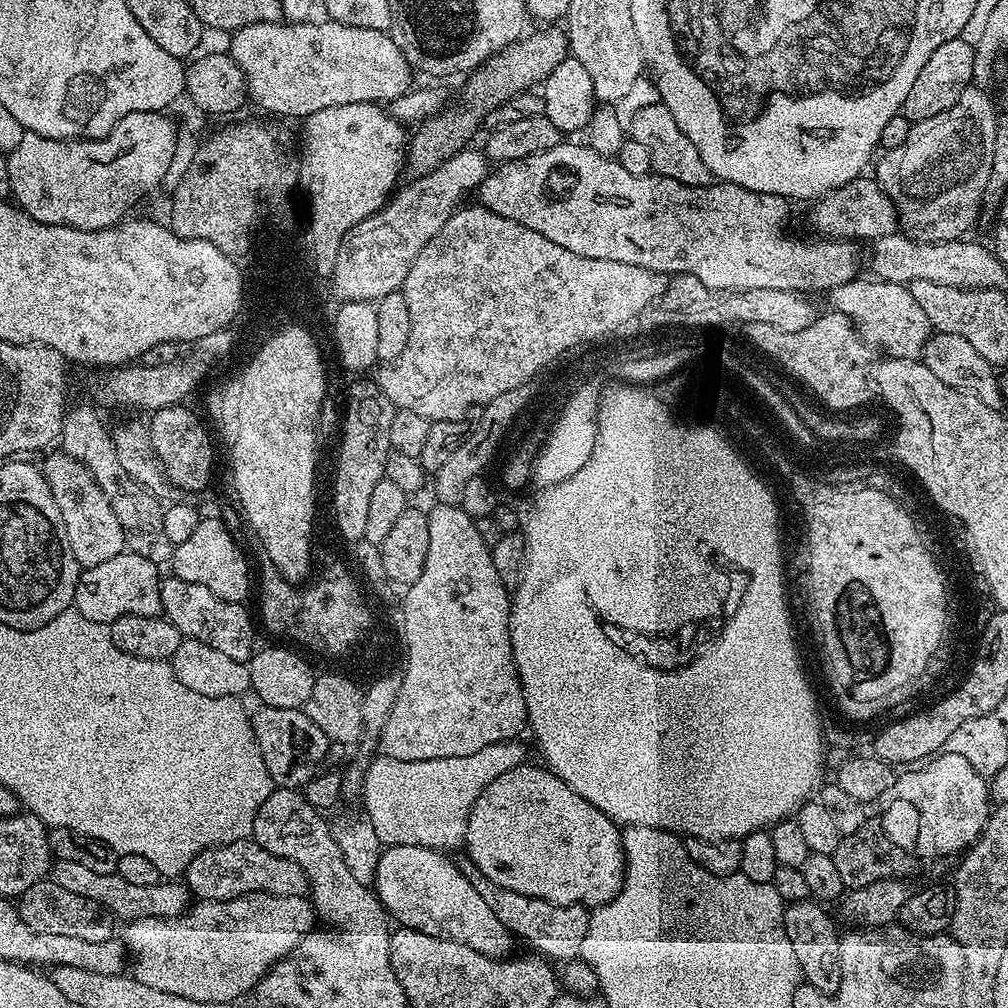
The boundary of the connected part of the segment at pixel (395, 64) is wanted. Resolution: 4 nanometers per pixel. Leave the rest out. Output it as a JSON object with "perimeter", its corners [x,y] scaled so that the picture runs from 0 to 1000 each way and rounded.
{"perimeter":[[[332,22],[310,23],[249,24],[229,33],[228,54],[242,71],[247,96],[251,100],[254,98],[264,110],[271,111],[274,114],[271,116],[304,117],[315,109],[321,109],[323,105],[337,105],[347,101],[388,101],[410,86],[411,68],[385,32]]]}

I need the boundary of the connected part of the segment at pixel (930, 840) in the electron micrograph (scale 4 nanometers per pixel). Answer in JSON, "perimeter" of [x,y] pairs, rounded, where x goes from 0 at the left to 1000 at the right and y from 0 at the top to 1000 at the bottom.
{"perimeter":[[[938,745],[936,748],[924,751],[920,757],[908,764],[894,765],[884,786],[921,788],[919,796],[921,796],[921,810],[925,808],[923,812],[925,817],[919,817],[921,825],[913,825],[913,848],[925,845],[928,849],[934,850],[944,849],[947,845],[955,846],[967,837],[980,818],[981,775],[972,770],[970,764],[966,764],[966,760],[962,760],[962,756],[954,752],[954,748]]]}

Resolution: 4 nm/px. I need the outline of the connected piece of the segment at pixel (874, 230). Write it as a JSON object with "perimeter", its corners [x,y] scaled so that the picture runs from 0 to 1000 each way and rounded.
{"perimeter":[[[861,173],[849,175],[825,190],[817,191],[805,206],[806,222],[817,236],[864,240],[891,229],[889,201],[878,192],[873,182]]]}

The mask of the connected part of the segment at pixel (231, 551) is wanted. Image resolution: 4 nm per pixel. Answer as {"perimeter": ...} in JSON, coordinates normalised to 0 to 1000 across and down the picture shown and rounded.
{"perimeter":[[[203,511],[192,522],[188,534],[185,538],[177,538],[171,545],[169,557],[170,570],[181,573],[181,577],[193,577],[203,585],[208,585],[215,593],[224,593],[224,597],[242,599],[246,586],[251,586],[252,573],[246,564],[246,556],[238,545],[236,537],[230,533],[230,528],[214,512]]]}

